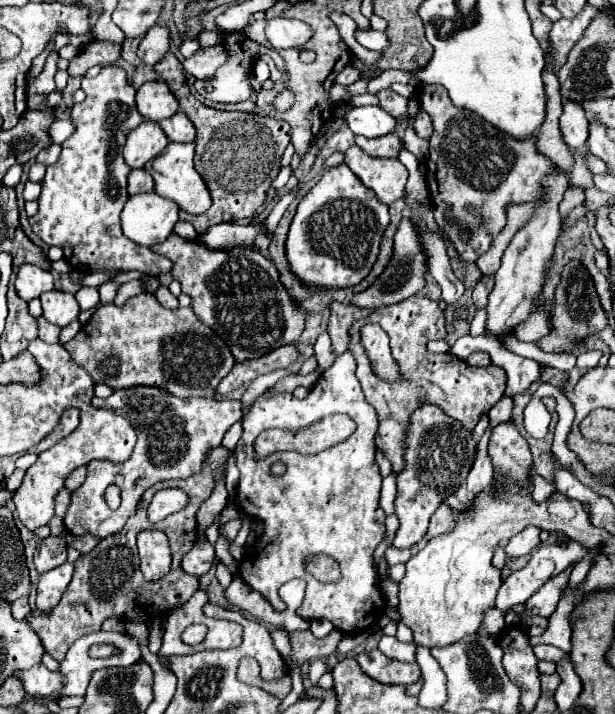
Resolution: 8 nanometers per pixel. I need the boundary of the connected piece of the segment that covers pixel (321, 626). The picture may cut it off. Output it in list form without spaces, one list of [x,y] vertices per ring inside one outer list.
[[[324,619],[312,621],[312,625],[310,625],[310,631],[312,631],[316,637],[326,637],[332,629],[334,629],[334,625],[332,625],[330,621],[324,621]]]

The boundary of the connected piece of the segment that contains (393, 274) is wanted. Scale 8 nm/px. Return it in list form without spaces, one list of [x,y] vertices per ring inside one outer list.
[[[402,215],[400,227],[394,235],[392,249],[394,249],[394,253],[392,253],[392,259],[388,261],[388,267],[382,271],[382,275],[368,289],[354,293],[354,297],[350,299],[352,305],[362,307],[362,309],[378,309],[380,305],[400,303],[400,301],[404,301],[424,289],[424,285],[426,285],[426,251],[422,247],[420,231],[408,215]]]

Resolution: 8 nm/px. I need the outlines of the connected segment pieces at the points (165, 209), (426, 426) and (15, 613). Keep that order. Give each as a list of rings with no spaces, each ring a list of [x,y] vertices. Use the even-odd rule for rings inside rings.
[[[158,193],[132,195],[122,213],[122,231],[138,245],[150,247],[162,243],[178,221],[178,205]]]
[[[424,405],[412,413],[404,437],[404,447],[406,467],[396,477],[398,495],[394,501],[396,517],[400,521],[396,539],[392,543],[396,549],[408,549],[426,535],[430,515],[448,495],[454,495],[458,487],[466,481],[476,459],[478,443],[474,441],[472,431],[464,431],[464,427],[460,427],[456,419],[448,419],[448,415],[440,411],[440,407]],[[440,459],[448,459],[448,471],[444,471]]]
[[[26,597],[12,603],[12,617],[16,617],[16,619],[22,621],[22,619],[26,619],[28,613],[30,613],[30,605],[28,605],[28,599]]]

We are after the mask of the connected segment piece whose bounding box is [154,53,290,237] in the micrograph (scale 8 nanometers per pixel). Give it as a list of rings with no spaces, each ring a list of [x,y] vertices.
[[[166,53],[154,65],[154,69],[160,75],[160,79],[168,83],[172,93],[176,93],[176,99],[182,111],[190,117],[190,121],[198,129],[194,165],[196,165],[196,171],[204,177],[212,193],[212,207],[202,215],[196,215],[196,217],[188,215],[186,221],[194,225],[200,237],[204,235],[204,231],[208,231],[208,227],[216,223],[254,217],[258,207],[266,199],[266,191],[270,189],[270,183],[280,171],[280,157],[290,139],[288,123],[266,117],[266,115],[238,113],[238,111],[230,113],[230,111],[218,111],[202,105],[196,97],[192,97],[184,77],[184,69],[172,53]]]

